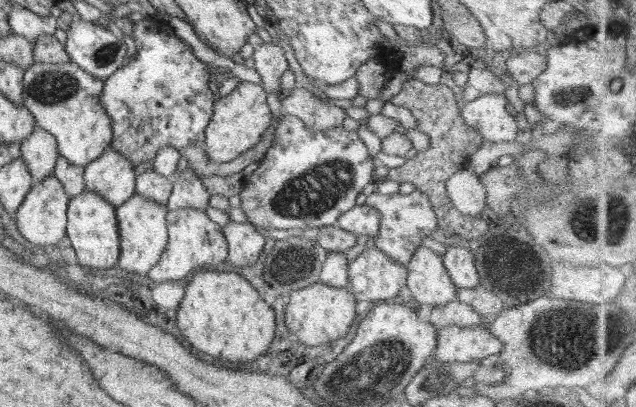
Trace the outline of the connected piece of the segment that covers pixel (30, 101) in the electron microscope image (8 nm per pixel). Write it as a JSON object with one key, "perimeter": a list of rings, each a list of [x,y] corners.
{"perimeter":[[[31,63],[24,70],[22,99],[31,112],[33,122],[51,133],[57,141],[58,152],[72,165],[86,167],[101,156],[112,142],[112,120],[101,106],[100,95],[105,79],[93,77],[68,63]]]}

